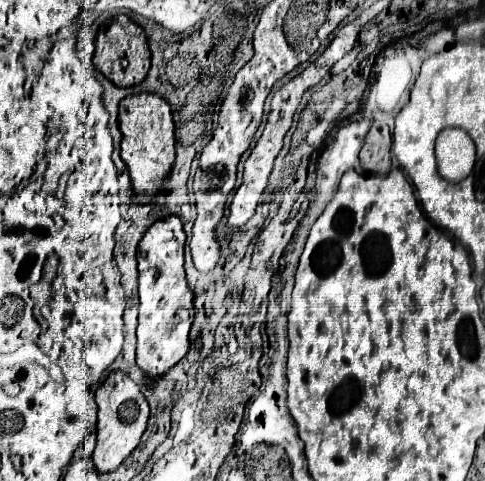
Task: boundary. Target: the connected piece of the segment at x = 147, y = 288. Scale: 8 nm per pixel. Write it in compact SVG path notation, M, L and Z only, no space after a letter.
M168 214L166 218L156 220L142 236L138 244L138 282L142 302L150 306L148 312L140 312L138 316L138 350L136 362L148 376L166 374L176 362L180 362L188 352L188 332L192 320L180 320L178 310L184 306L192 306L194 294L186 284L184 272L184 242L186 234L182 230L182 222L176 214Z

